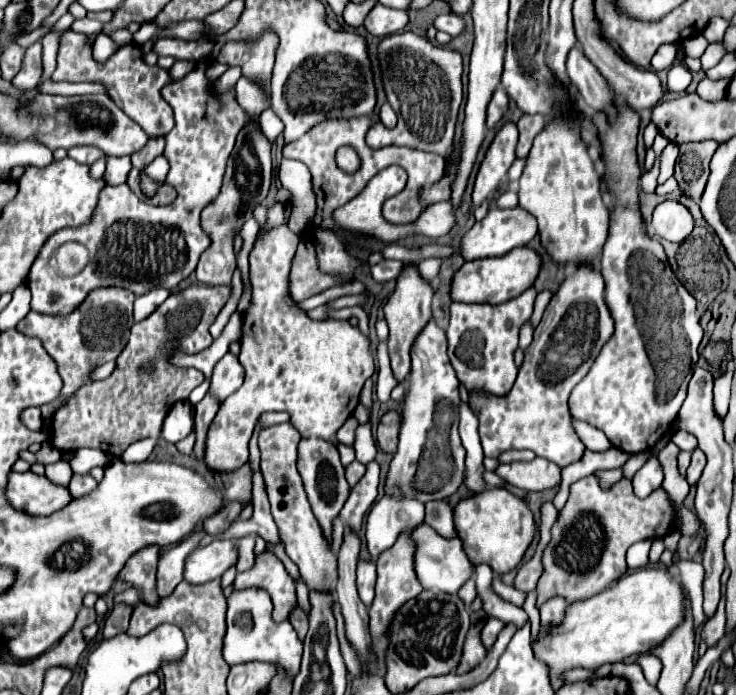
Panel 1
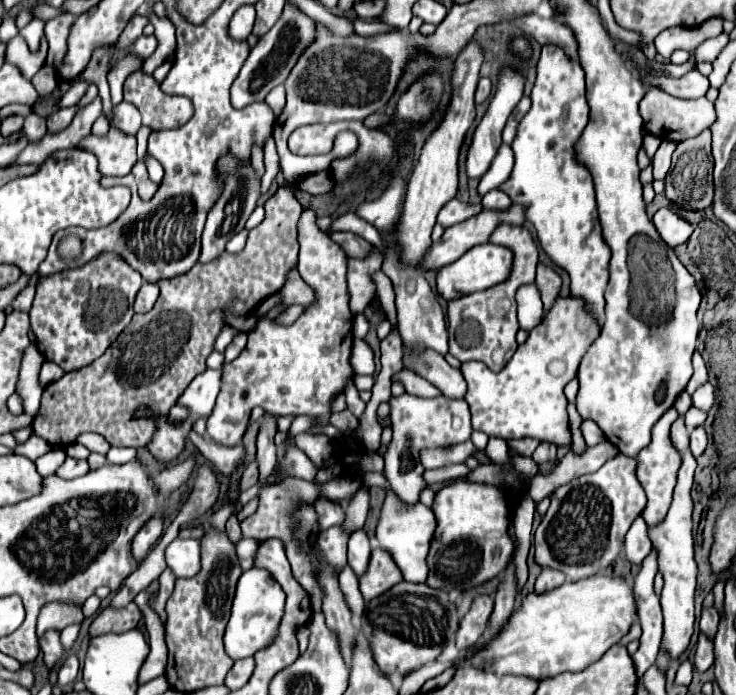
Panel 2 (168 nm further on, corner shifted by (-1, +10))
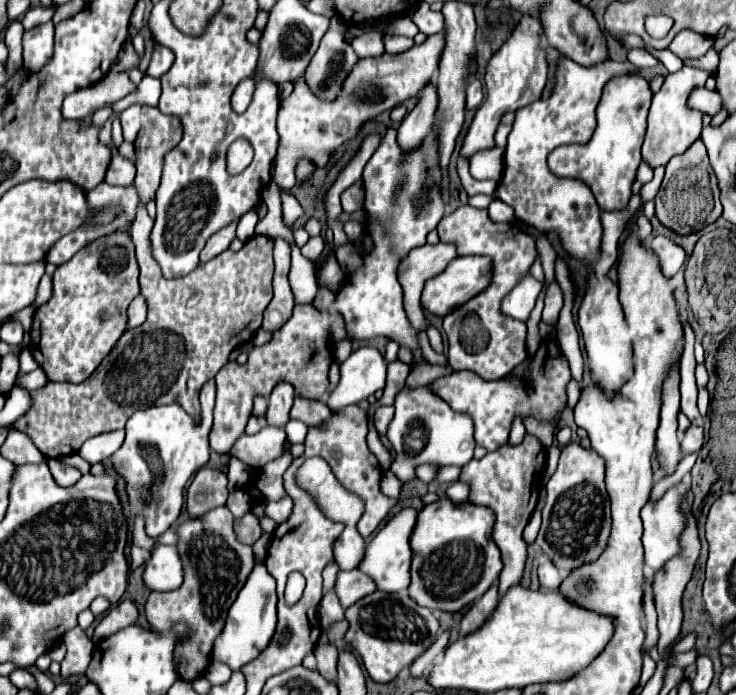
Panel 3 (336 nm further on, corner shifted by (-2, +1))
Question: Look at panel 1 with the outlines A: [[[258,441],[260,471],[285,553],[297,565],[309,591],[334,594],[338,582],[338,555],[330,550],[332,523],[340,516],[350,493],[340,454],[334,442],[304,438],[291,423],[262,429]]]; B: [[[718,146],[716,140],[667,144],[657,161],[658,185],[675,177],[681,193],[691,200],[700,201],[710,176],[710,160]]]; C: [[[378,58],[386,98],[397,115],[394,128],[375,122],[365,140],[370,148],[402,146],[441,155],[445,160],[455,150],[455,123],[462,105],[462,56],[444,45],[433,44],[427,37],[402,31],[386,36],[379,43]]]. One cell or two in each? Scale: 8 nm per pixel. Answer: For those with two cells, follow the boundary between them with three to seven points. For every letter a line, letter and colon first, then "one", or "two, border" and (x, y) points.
A: two, border (302, 437), (297, 444), (298, 474), (302, 479), (309, 507), (329, 541)
B: two, border (678, 145), (679, 151), (673, 169), (674, 176)
C: one

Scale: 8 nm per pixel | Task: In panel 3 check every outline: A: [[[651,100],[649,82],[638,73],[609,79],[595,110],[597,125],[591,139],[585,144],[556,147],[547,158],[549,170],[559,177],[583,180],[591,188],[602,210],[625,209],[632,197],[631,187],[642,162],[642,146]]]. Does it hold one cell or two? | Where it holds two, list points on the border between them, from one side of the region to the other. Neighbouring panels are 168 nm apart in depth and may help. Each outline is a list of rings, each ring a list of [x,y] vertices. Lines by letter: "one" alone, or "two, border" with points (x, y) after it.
A: one

